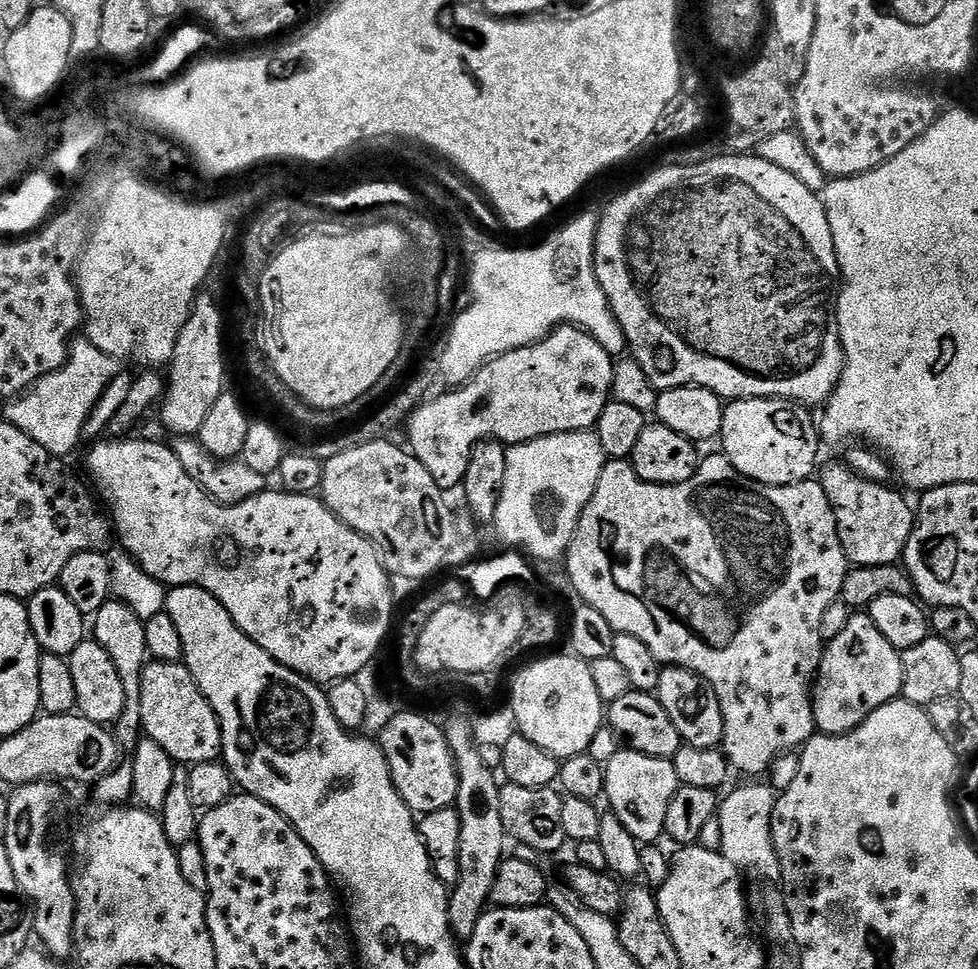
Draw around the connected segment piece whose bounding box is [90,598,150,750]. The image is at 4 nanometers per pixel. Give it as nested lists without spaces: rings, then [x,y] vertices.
[[[109,598],[97,612],[90,624],[91,635],[100,643],[102,650],[110,654],[110,662],[114,662],[114,670],[118,670],[118,678],[122,678],[122,690],[126,694],[126,702],[122,714],[115,722],[114,735],[121,749],[131,750],[142,739],[142,674],[149,664],[148,647],[146,646],[146,630],[144,621],[138,614],[123,604],[121,600]]]

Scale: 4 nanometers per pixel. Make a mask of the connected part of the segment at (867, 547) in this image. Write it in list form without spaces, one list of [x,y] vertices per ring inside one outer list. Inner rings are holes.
[[[844,462],[832,464],[824,473],[822,472],[819,473],[818,479],[826,490],[826,498],[834,510],[840,541],[849,561],[856,566],[882,566],[897,563],[903,557],[906,542],[916,524],[913,505],[910,506],[904,501],[903,494],[905,493],[895,492],[892,488],[884,488],[888,486],[875,480],[868,480],[865,476],[859,476]]]

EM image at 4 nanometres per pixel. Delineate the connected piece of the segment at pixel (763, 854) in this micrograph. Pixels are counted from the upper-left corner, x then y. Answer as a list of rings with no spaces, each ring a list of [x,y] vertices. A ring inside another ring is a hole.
[[[748,782],[748,785],[732,791],[725,800],[723,797],[718,808],[717,819],[706,822],[698,844],[699,847],[711,852],[721,851],[730,863],[741,870],[756,870],[766,879],[776,882],[780,880],[781,876],[781,863],[778,862],[777,851],[774,850],[772,830],[773,810],[777,795],[775,790],[760,783],[764,782]]]

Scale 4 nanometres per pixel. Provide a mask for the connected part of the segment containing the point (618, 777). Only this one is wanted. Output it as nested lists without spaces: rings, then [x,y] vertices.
[[[621,750],[618,754],[614,754],[614,758],[610,758],[608,764],[604,765],[604,796],[606,801],[608,800],[609,806],[612,807],[609,808],[611,815],[616,816],[618,822],[622,822],[622,826],[626,826],[626,830],[630,830],[633,838],[644,846],[655,845],[659,841],[656,839],[665,835],[666,810],[670,810],[670,802],[679,787],[681,787],[681,782],[676,777],[671,760],[654,758],[641,752]]]

